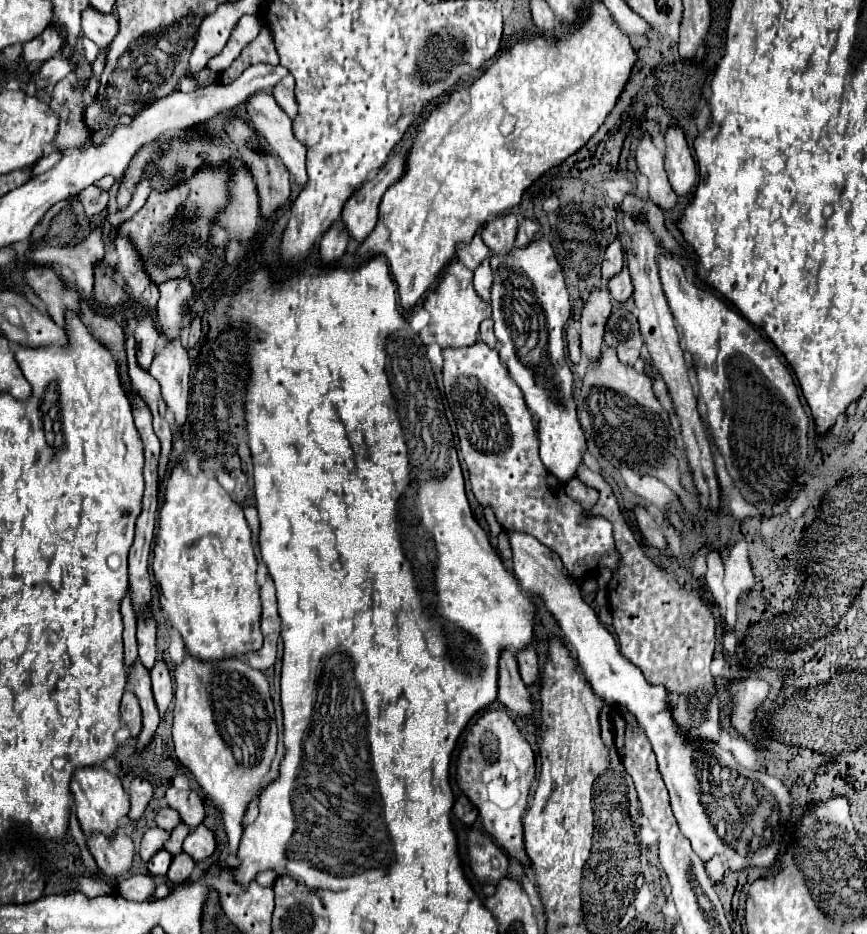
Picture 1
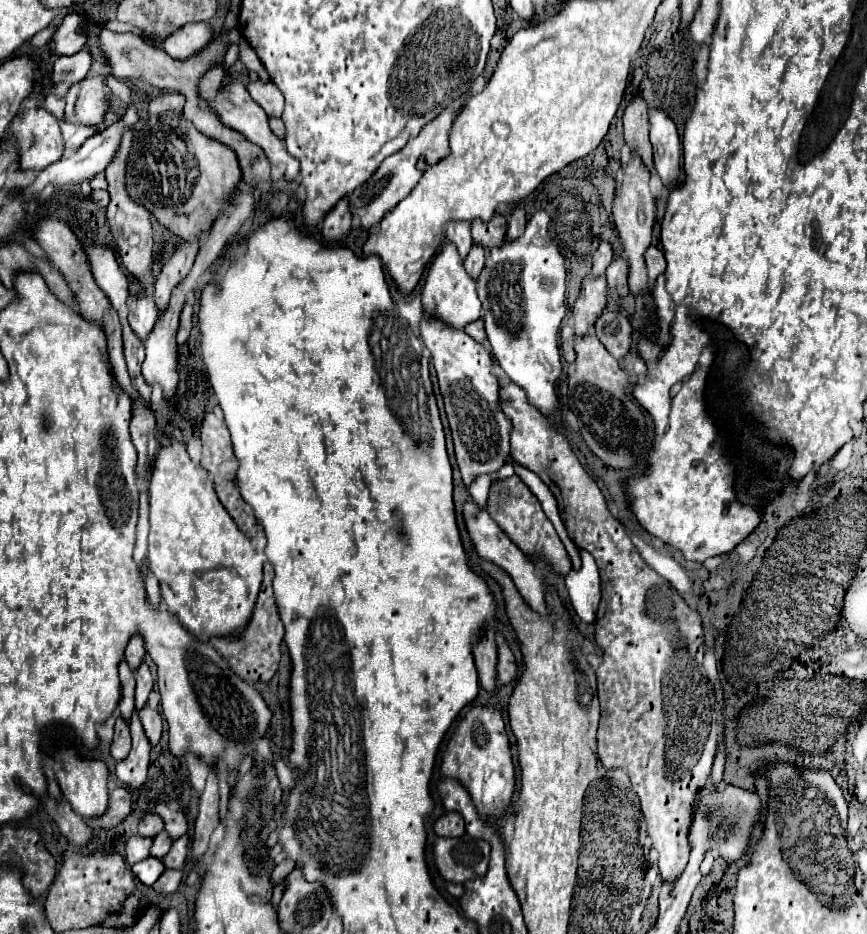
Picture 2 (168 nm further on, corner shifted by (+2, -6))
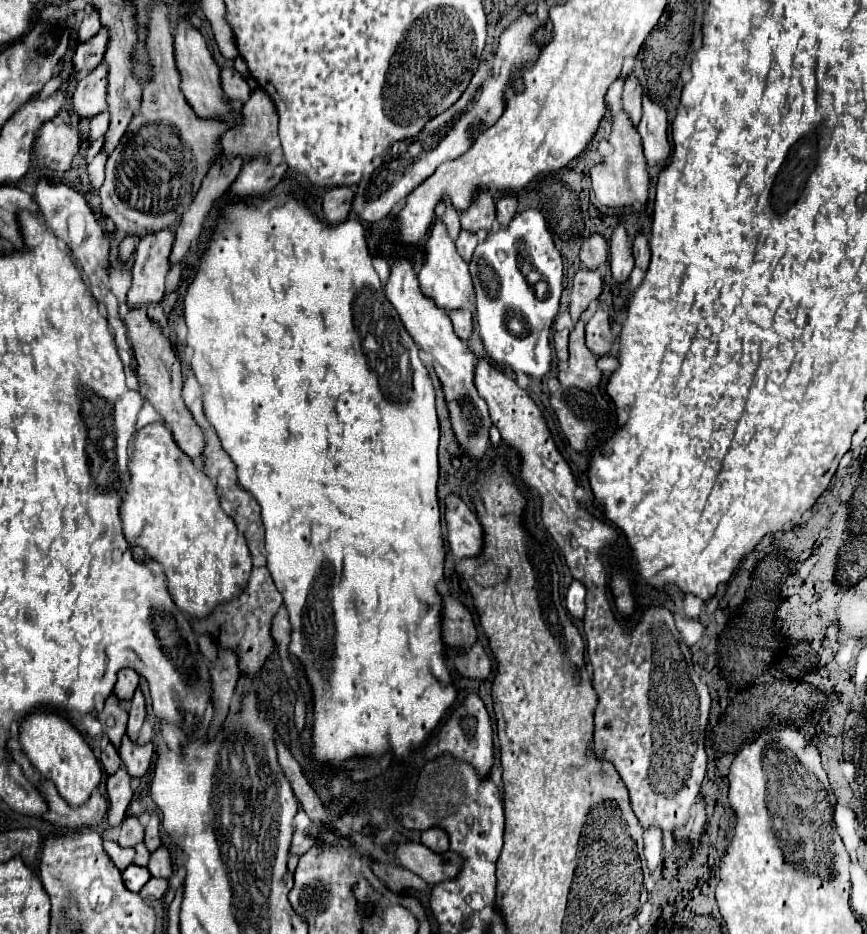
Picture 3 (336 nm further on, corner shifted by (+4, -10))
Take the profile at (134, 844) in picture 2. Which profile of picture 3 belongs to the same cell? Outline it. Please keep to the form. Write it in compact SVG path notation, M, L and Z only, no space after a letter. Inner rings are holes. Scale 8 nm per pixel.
M104 840L104 850L108 852L108 856L114 860L114 864L120 870L126 870L126 866L130 866L134 862L134 848L122 848L114 840Z

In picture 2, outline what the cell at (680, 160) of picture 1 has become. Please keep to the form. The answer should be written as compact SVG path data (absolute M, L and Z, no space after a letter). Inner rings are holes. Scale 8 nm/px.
M650 110L650 142L654 154L656 174L662 178L666 186L676 186L680 178L680 158L682 146L676 124L660 110Z

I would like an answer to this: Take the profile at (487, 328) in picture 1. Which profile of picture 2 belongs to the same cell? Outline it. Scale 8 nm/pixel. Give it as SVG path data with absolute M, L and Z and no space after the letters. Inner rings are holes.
M478 318L478 320L470 322L468 326L464 326L464 332L466 332L468 336L472 336L476 342L482 342L482 340L486 338L486 334L484 334L484 320Z

